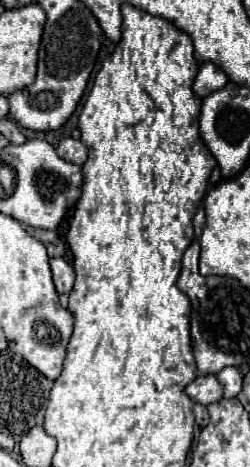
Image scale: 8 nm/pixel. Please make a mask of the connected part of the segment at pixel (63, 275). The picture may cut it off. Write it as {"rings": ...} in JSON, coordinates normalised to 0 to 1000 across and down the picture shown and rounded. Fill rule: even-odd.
{"rings":[[[200,552],[200,574],[208,574],[208,591],[216,591],[216,612],[232,621],[232,630],[280,625],[296,612],[296,578],[288,570],[256,557],[256,552]]]}

